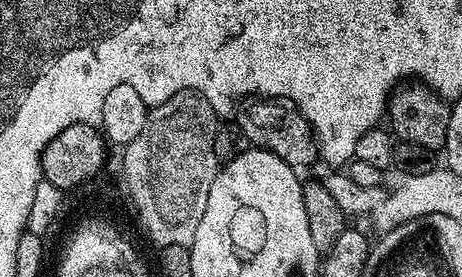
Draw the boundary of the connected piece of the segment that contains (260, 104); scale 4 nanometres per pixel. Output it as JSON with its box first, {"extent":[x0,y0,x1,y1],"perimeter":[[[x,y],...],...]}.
{"extent":[235,97,317,169],"perimeter":[[[252,97],[235,108],[235,115],[235,126],[240,128],[253,148],[274,153],[274,157],[282,157],[286,165],[297,169],[303,169],[312,162],[317,162],[316,136],[312,133],[312,125],[300,112],[299,107],[289,99]]]}

